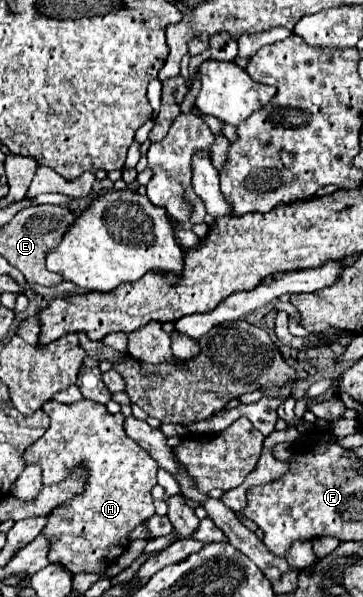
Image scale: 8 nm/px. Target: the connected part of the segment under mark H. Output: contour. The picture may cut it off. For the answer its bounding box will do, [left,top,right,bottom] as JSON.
[23,400,157,576]

